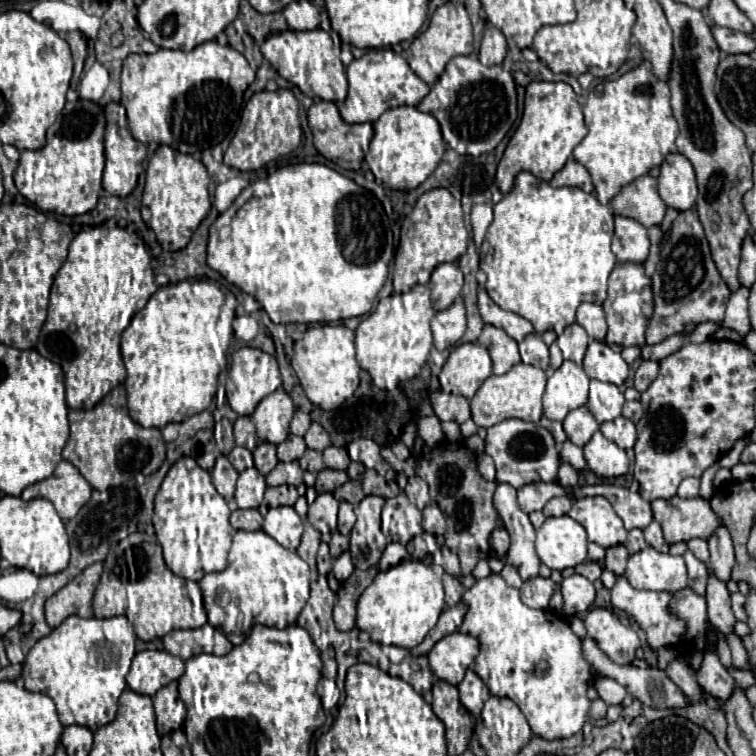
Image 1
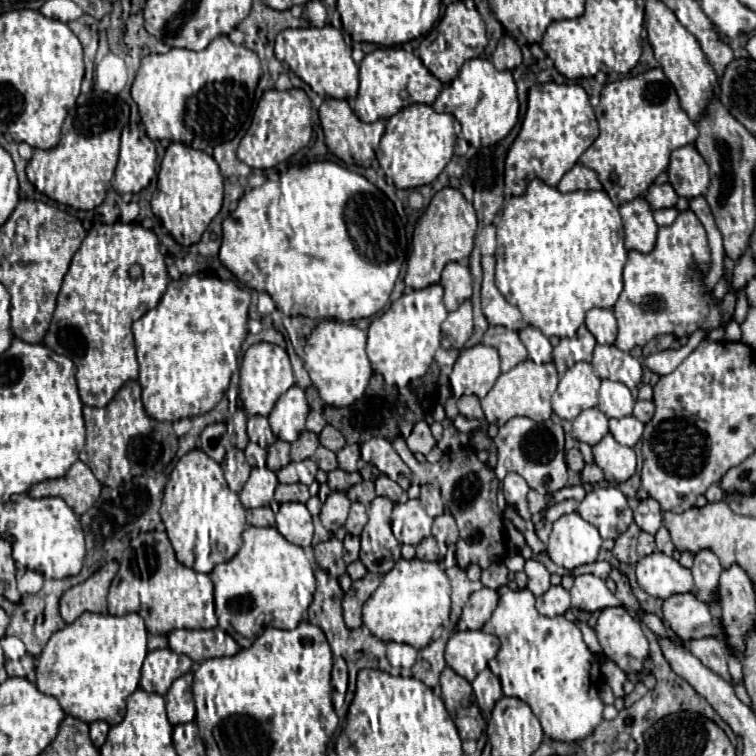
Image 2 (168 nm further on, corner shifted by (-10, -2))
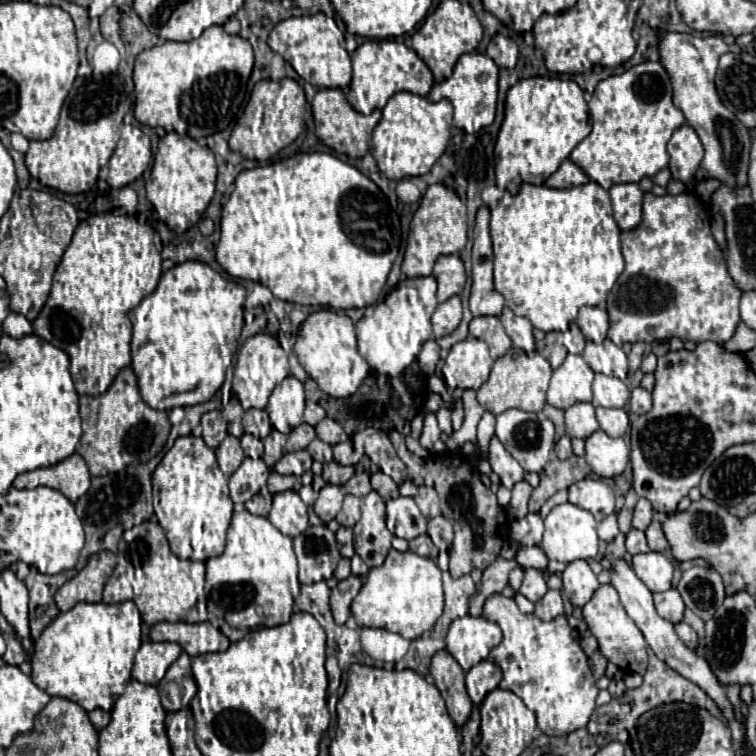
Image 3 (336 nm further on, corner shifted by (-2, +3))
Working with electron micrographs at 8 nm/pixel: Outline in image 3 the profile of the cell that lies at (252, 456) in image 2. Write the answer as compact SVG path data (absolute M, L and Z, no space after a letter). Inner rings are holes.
M244 434L240 438L241 447L247 457L258 459L264 452L264 444L261 439L249 434Z

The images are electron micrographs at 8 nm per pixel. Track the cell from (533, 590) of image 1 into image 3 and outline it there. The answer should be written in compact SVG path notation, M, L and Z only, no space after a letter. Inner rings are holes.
M548 589L548 593L536 601L536 609L534 609L534 615L544 619L544 621L550 621L558 615L564 615L564 607L562 607L562 597L560 597L560 591L556 589Z

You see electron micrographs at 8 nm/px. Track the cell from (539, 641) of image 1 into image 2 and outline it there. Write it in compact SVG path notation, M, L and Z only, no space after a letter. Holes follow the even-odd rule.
M502 586L500 594L502 598L500 598L498 608L494 610L492 618L482 628L488 634L496 634L502 644L498 654L488 664L490 670L500 678L502 690L506 696L516 696L532 708L546 736L550 736L552 740L562 740L562 742L584 740L586 736L594 732L594 728L602 720L604 704L598 696L598 686L600 686L598 658L588 650L588 646L582 640L582 632L574 622L566 620L564 616L546 618L538 614L534 606L534 596L530 594L530 590L516 592L516 590L510 590L508 586Z

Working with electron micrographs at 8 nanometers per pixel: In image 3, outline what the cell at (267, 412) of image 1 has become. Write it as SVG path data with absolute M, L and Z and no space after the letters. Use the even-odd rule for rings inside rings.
M286 377L270 395L266 413L274 429L288 435L302 423L304 413L304 385L296 377Z

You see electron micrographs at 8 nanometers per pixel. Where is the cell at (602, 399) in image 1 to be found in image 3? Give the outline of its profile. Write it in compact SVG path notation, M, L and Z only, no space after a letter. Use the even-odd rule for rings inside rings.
M596 373L596 379L592 383L592 405L594 407L624 407L630 391L618 377L608 377L602 373Z

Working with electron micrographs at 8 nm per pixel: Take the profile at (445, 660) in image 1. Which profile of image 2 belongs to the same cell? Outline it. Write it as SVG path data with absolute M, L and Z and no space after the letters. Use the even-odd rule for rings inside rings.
M458 630L446 644L448 666L472 682L486 666L488 660L498 652L500 640L494 634L482 630Z

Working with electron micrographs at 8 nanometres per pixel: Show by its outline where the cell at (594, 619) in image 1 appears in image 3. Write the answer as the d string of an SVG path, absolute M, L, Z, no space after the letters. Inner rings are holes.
M600 585L600 589L594 593L594 597L584 605L582 613L584 613L584 621L586 621L588 629L592 631L592 635L598 641L600 653L610 663L614 663L624 673L640 673L642 675L646 671L648 645L640 633L640 629L634 625L634 621L630 617L626 617L626 611L622 609L622 603L618 601L618 593L612 585Z

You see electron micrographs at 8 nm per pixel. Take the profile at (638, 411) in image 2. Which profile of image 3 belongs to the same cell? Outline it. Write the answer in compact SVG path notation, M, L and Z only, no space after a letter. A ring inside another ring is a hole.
M636 387L632 391L632 397L630 397L630 411L636 413L636 415L642 415L650 407L652 407L652 395L650 395L650 391L646 391L642 387Z

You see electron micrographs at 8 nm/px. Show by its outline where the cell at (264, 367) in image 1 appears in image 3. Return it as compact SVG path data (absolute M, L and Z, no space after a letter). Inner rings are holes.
M252 335L244 341L244 345L238 351L238 359L236 359L236 365L234 365L232 389L238 395L244 409L252 409L252 407L264 409L274 387L280 385L288 375L290 375L288 355L280 347L278 339L272 337L272 335Z

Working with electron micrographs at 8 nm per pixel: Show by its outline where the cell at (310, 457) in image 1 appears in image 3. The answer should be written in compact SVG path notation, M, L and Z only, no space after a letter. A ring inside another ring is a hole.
M314 439L310 445L308 445L308 453L314 461L320 461L320 463L328 463L332 459L332 447L320 439Z

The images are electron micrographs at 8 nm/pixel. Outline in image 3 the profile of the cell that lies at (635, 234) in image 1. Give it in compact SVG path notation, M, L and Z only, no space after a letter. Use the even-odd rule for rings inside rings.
M622 183L610 187L610 199L614 207L614 219L622 231L634 229L642 221L642 197L638 183Z

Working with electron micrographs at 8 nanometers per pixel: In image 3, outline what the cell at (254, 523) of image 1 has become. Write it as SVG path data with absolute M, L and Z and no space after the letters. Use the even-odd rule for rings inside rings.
M256 495L256 497L252 497L250 501L246 501L244 503L244 507L252 513L252 515L268 515L268 505L266 505L266 501L264 501L264 497L262 495Z

